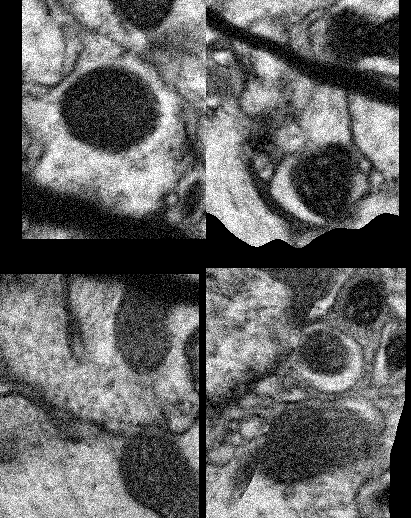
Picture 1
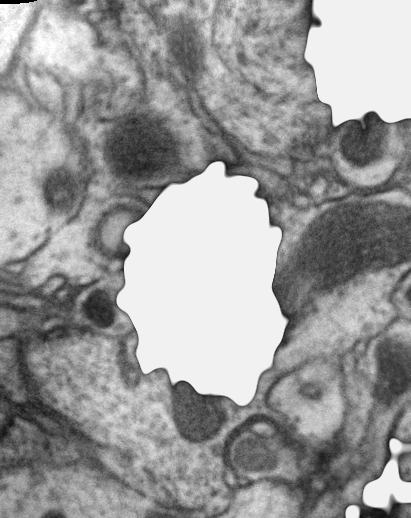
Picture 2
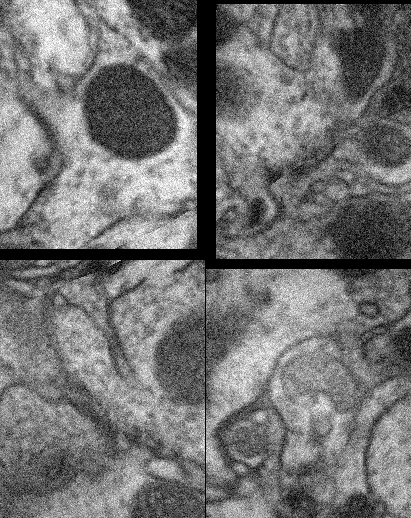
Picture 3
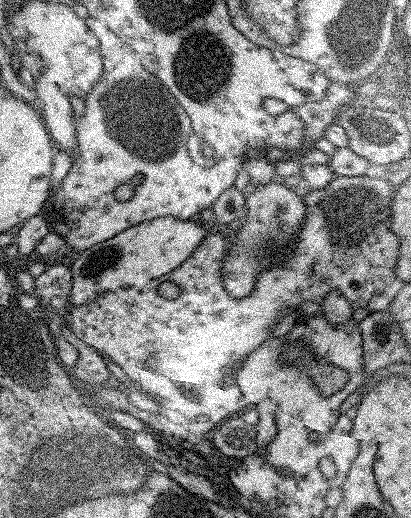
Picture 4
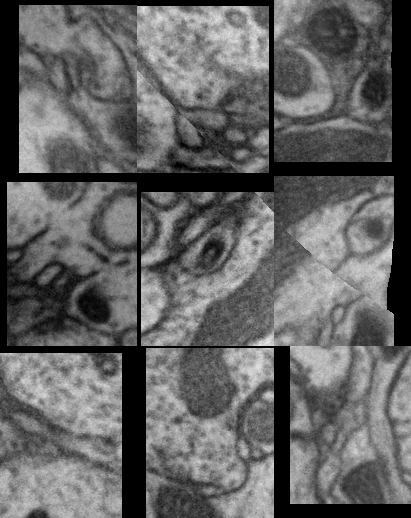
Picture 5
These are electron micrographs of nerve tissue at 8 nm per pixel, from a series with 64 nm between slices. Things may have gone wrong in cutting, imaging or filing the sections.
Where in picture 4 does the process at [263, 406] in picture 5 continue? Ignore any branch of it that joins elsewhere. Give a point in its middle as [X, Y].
[236, 439]

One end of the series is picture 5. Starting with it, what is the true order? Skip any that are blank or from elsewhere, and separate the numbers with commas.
5, 2, 1, 3, 4

